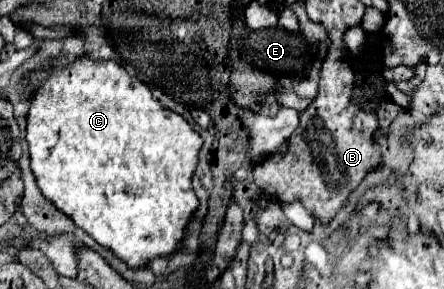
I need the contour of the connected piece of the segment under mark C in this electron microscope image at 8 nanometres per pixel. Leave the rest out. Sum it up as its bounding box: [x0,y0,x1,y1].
[26,58,204,270]

